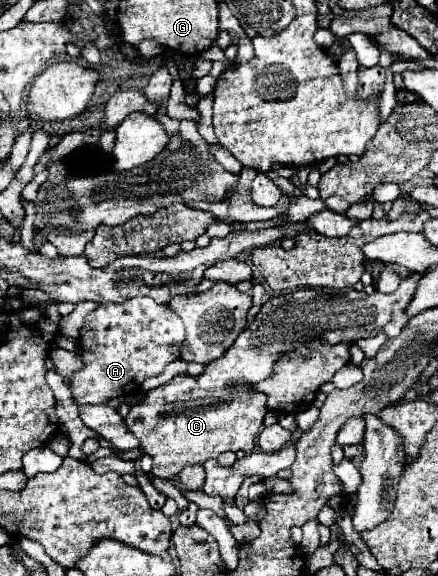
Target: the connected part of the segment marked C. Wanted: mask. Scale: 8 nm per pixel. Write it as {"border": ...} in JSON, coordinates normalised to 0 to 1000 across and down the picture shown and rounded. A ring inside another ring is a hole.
{"border":[[[943,474],[920,484],[911,502],[893,512],[874,512],[865,505],[838,512],[811,502],[792,509],[678,502],[614,519],[578,554],[573,568],[541,585],[505,623],[477,630],[463,651],[404,651],[386,665],[336,679],[331,693],[299,707],[285,734],[322,766],[331,786],[349,793],[345,821],[363,832],[390,832],[418,811],[463,807],[473,797],[495,797],[509,783],[573,786],[582,759],[600,745],[610,689],[578,682],[568,668],[605,658],[623,644],[623,630],[646,613],[674,606],[687,592],[710,592],[719,585],[737,585],[751,595],[801,592],[801,575],[811,575],[811,533],[824,533],[815,536],[815,561],[861,561],[865,575],[874,575],[884,589],[906,585],[920,575],[925,557],[934,557],[925,533],[934,533],[934,519],[943,519],[957,481],[961,477]],[[527,661],[537,665],[532,675],[518,672]]]}

